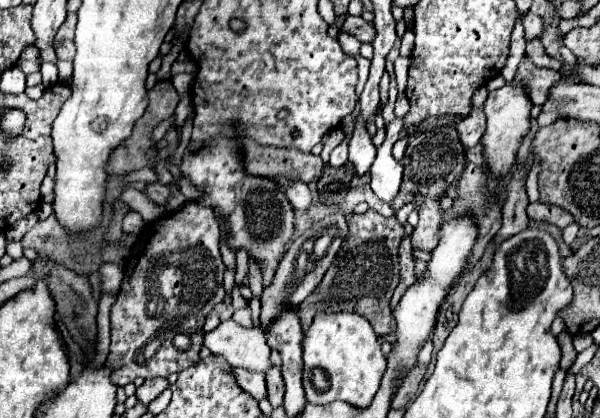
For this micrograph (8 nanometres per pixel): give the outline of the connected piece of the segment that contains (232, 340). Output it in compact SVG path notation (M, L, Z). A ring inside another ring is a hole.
M226 320L204 336L204 346L212 354L220 354L230 366L256 372L266 372L270 368L270 346L258 326L244 328L234 320Z

